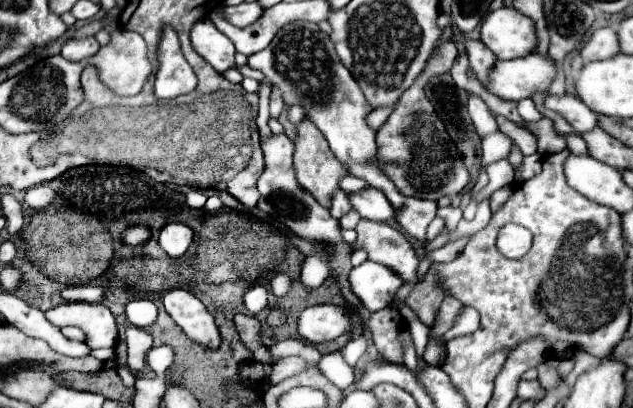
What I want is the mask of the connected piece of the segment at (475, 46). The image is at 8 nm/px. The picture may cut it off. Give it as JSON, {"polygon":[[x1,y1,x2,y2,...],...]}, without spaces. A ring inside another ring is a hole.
{"polygon":[[467,41,465,49,467,49,469,63,471,63,471,67,473,67,473,71,475,71,477,79,481,81,481,85,483,85,483,87,487,87,487,85,485,85,485,83,489,83,487,73,491,71,493,63,497,63,499,59,497,59,497,57,493,57,493,53,491,53,491,51,481,43,481,41]]}

